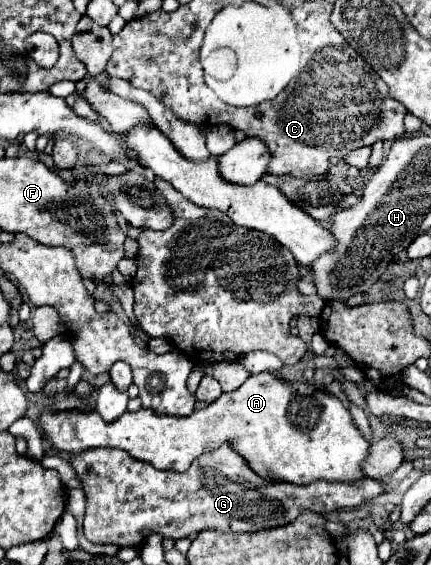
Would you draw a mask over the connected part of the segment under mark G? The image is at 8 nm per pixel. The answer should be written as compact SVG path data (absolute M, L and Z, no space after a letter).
M222 444L212 452L202 452L188 468L188 472L162 472L150 464L128 456L124 450L106 450L106 448L88 448L88 452L70 454L68 464L74 468L80 478L82 490L86 492L86 518L84 518L84 536L94 544L112 544L118 548L124 546L142 546L148 536L160 534L162 538L192 538L204 530L214 532L258 532L284 526L296 520L304 510L312 512L332 512L340 508L356 508L364 500L374 498L382 492L376 480L364 478L360 484L340 484L340 482L316 482L308 486L296 486L288 482L266 480L256 474L250 464L232 448L232 444Z

